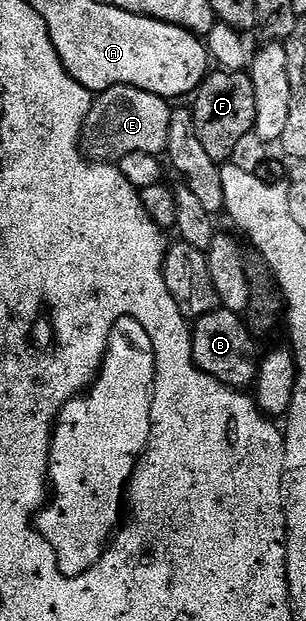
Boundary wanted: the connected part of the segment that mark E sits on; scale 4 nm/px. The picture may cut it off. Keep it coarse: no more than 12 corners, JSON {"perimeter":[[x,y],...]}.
{"perimeter":[[113,86],[98,93],[81,144],[95,162],[166,153],[164,97]]}

